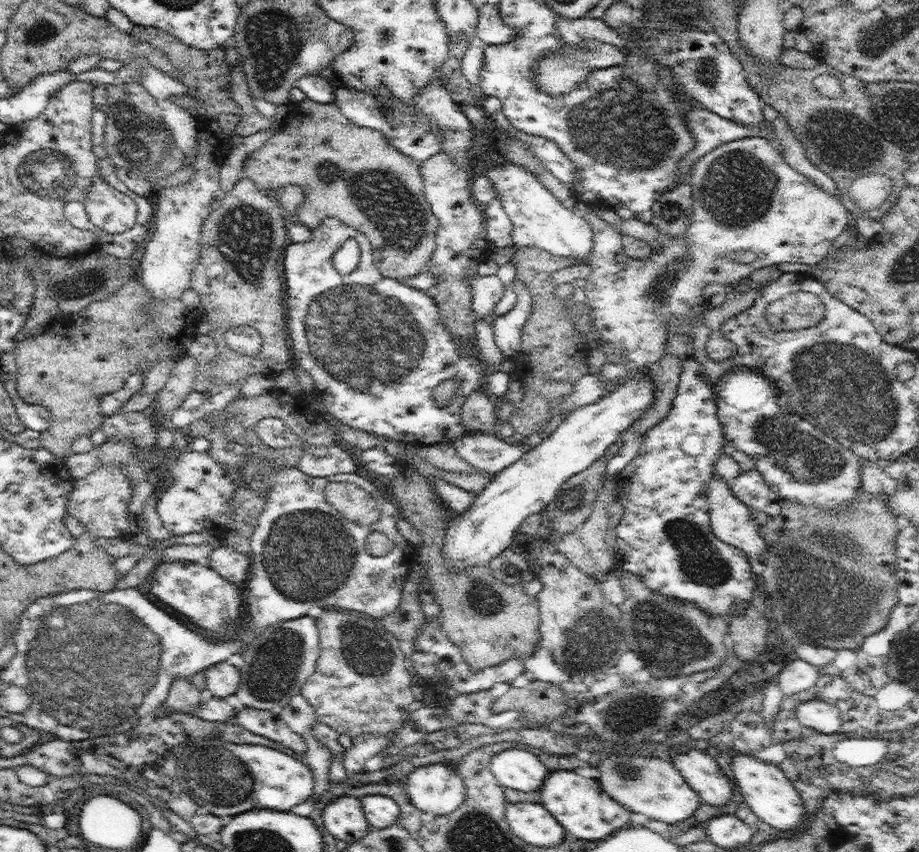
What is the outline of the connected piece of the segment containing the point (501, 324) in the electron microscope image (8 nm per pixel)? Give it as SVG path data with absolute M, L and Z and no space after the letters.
M515 280L514 290L518 300L516 306L497 318L497 341L501 351L510 358L521 350L522 329L532 313L532 293L528 288Z

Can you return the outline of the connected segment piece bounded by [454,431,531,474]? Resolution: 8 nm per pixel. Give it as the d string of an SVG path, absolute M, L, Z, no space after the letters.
M492 432L477 433L454 442L458 456L483 473L499 473L512 466L531 447L525 442L515 446L498 439Z

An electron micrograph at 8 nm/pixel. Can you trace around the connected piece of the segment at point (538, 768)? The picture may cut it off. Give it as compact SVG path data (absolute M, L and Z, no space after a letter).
M516 748L496 754L490 768L500 785L525 793L538 791L550 774L538 756Z

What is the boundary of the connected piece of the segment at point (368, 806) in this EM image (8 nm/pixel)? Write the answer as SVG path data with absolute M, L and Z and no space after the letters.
M368 794L360 800L366 820L372 828L382 829L399 821L401 810L392 798L386 798L380 794Z

